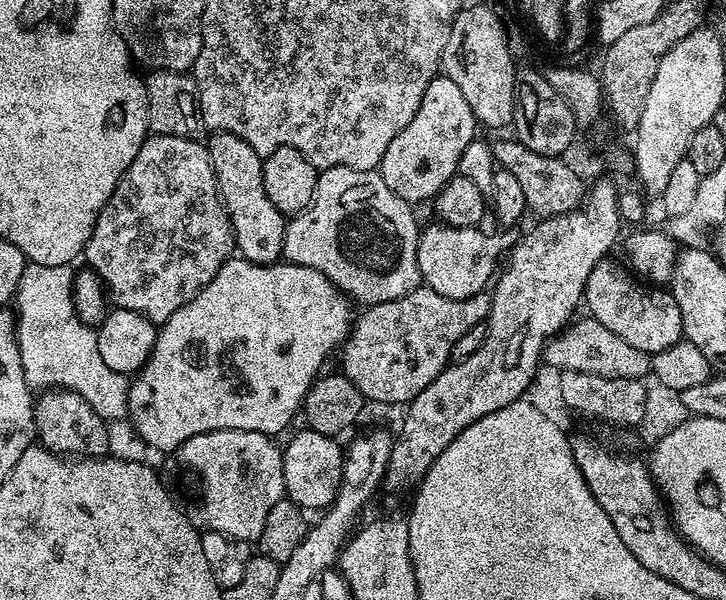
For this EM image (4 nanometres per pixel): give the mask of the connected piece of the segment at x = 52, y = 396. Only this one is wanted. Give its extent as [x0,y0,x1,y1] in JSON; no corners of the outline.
[34,391,109,458]

